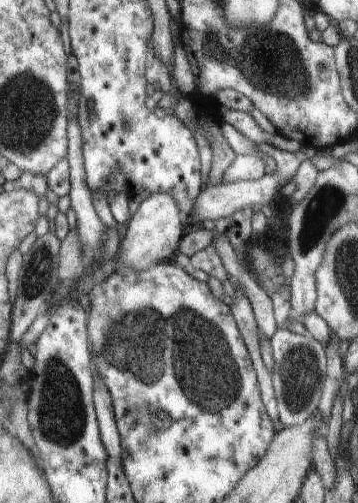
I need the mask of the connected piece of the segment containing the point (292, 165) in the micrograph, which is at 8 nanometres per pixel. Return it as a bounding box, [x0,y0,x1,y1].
[190,143,308,223]

